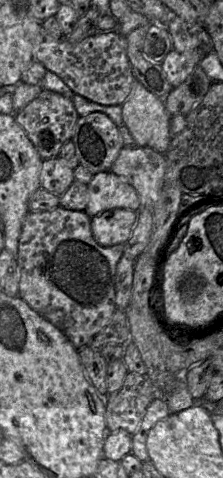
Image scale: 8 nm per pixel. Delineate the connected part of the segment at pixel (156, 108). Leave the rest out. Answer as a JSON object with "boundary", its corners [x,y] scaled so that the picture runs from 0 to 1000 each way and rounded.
{"boundary":[[[601,167],[578,201],[543,220],[552,259],[574,268],[605,303],[726,322],[753,314],[771,291],[767,241],[731,207]]]}

